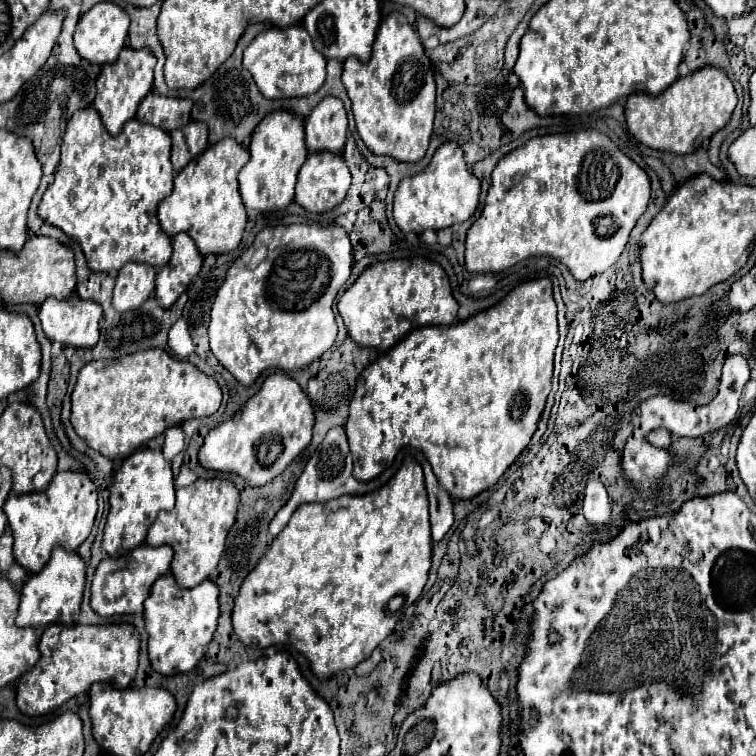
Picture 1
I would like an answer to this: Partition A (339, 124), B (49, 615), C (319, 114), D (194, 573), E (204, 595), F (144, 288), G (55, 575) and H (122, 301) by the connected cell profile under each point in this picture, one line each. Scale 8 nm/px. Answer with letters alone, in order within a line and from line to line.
A C
B G
D
E
F H

